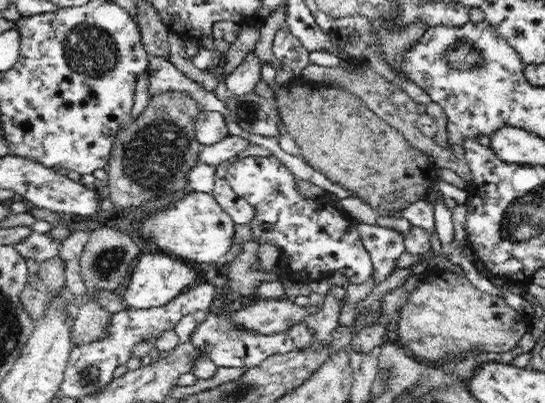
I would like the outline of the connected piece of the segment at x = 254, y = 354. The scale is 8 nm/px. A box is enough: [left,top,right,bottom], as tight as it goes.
[191,314,297,368]

